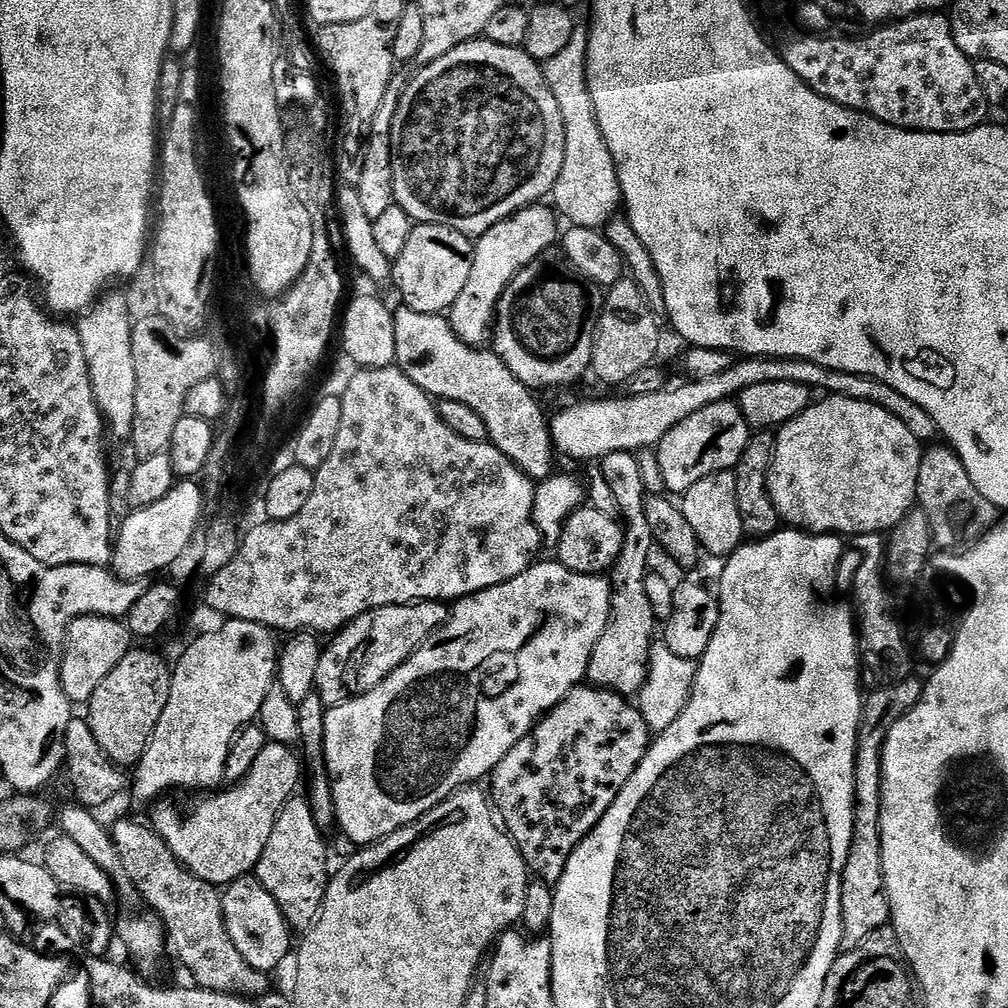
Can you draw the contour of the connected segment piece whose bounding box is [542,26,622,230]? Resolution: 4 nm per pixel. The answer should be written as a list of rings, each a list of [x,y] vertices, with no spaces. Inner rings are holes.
[[[578,26],[570,38],[570,46],[554,58],[543,61],[546,86],[562,110],[562,126],[566,134],[566,154],[562,158],[562,174],[552,188],[550,197],[555,211],[577,228],[603,229],[622,204],[618,170],[614,158],[610,158],[610,146],[602,138],[598,118],[594,114],[594,102],[588,89],[588,29]]]

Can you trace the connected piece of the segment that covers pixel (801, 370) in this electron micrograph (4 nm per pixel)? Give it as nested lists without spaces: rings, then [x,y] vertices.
[[[745,356],[737,359],[730,366],[730,370],[722,374],[710,374],[710,378],[692,378],[687,382],[689,384],[680,384],[677,388],[666,386],[654,394],[621,394],[613,400],[584,400],[581,404],[572,404],[569,408],[562,409],[550,420],[555,451],[560,456],[569,456],[572,460],[598,462],[611,452],[639,453],[641,450],[655,449],[660,439],[670,434],[670,430],[674,430],[678,422],[690,418],[690,414],[714,402],[739,397],[742,390],[749,389],[750,386],[759,386],[761,382],[798,382],[813,390],[821,388],[821,393],[824,394],[874,402],[890,410],[890,414],[894,414],[894,418],[898,418],[898,422],[902,422],[902,426],[906,426],[906,430],[910,430],[910,434],[914,434],[916,440],[927,442],[937,439],[938,436],[934,418],[930,418],[930,414],[926,414],[926,410],[922,410],[918,402],[910,402],[906,394],[898,394],[894,386],[886,386],[886,382],[878,382],[869,376],[846,374],[842,370],[830,370],[826,366],[818,366],[805,360]]]

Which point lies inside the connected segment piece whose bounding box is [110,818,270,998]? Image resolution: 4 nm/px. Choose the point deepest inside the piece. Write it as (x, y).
(192, 910)

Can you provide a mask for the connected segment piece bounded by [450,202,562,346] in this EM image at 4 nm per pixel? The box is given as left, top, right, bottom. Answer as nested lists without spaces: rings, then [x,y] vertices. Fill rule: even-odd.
[[[547,203],[529,204],[502,222],[490,226],[490,230],[483,232],[475,241],[470,278],[450,309],[452,329],[464,342],[473,346],[487,345],[487,340],[489,343],[494,332],[496,307],[506,286],[530,262],[545,255],[555,240],[557,243],[562,228],[556,225],[556,220],[557,213]]]

